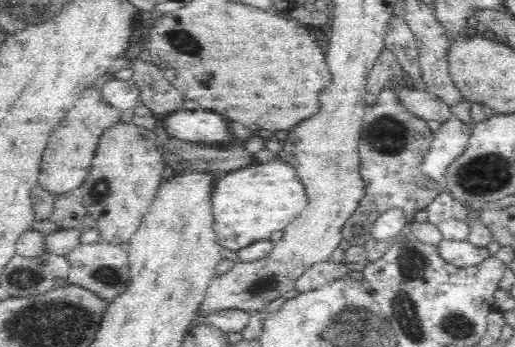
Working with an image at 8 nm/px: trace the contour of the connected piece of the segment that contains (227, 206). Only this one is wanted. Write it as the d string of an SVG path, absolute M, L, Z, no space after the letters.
M281 161L232 170L216 177L211 187L211 213L217 241L222 248L235 252L256 241L269 240L272 233L284 230L308 206L306 190L293 167Z

